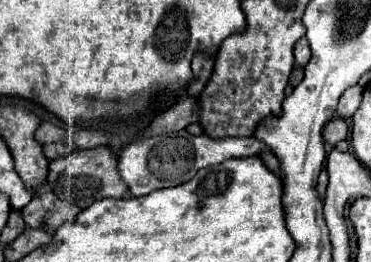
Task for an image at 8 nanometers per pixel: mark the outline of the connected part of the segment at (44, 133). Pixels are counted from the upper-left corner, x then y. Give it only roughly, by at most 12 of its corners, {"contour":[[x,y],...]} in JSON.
{"contour":[[42,123],[36,129],[38,143],[56,143],[64,131],[54,123]]}

